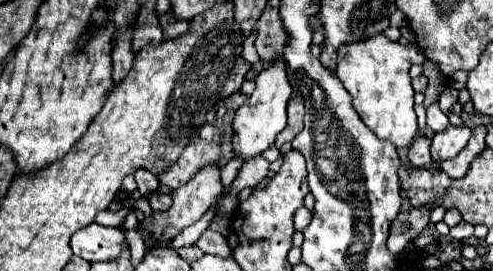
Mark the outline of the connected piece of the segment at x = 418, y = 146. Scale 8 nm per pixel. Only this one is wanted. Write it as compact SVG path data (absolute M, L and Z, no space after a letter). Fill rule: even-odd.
M420 135L408 149L408 163L410 167L424 167L430 165L430 161L430 139Z

